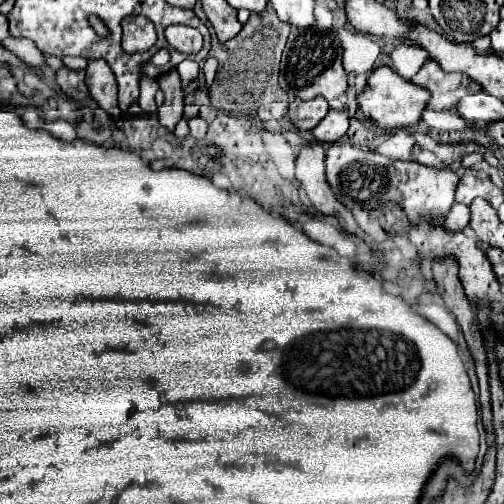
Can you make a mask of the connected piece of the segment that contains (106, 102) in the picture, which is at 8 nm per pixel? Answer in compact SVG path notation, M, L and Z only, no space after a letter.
M89 60L89 66L87 66L85 72L87 72L85 84L89 88L91 98L113 120L119 120L121 118L121 110L117 106L117 82L115 82L115 76L113 76L111 68L107 66L107 62Z

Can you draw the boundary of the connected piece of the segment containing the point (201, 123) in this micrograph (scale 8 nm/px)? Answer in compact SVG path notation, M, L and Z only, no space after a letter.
M193 118L189 120L189 128L191 128L191 136L197 138L197 140L203 140L205 134L207 134L207 122L203 118Z

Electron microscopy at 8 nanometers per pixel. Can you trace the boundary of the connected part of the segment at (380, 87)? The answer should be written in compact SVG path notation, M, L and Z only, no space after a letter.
M389 66L375 68L371 72L371 76L367 78L365 90L357 96L359 108L365 114L365 118L371 120L375 126L385 128L385 130L393 130L393 128L401 128L401 126L415 126L419 122L419 116L421 116L427 100L429 100L427 90L423 90L421 86L415 86L413 82L401 78Z

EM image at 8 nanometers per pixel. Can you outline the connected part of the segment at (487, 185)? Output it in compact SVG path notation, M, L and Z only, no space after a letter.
M467 168L455 190L455 202L471 204L475 198L485 198L493 208L503 204L503 190L491 180L491 176L477 168Z

